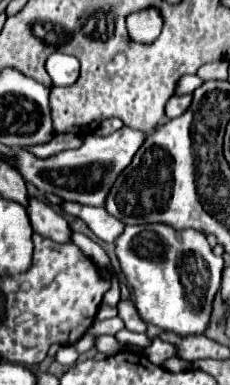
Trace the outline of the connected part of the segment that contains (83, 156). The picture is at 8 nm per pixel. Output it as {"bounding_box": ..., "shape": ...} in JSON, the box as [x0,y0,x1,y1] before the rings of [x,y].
{"bounding_box":[16,126,144,206],"shape":[[[122,126],[118,132],[108,136],[90,134],[84,144],[76,150],[64,150],[46,160],[38,160],[26,150],[16,152],[16,170],[24,176],[24,180],[32,182],[40,192],[52,192],[64,200],[80,202],[88,206],[104,206],[106,194],[112,188],[116,176],[130,164],[132,156],[144,142],[144,132]]]}

